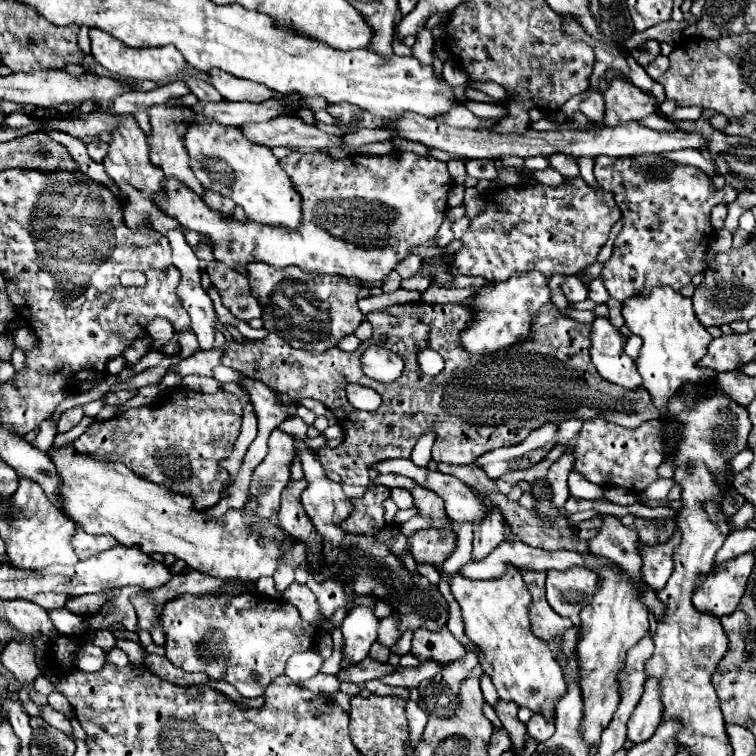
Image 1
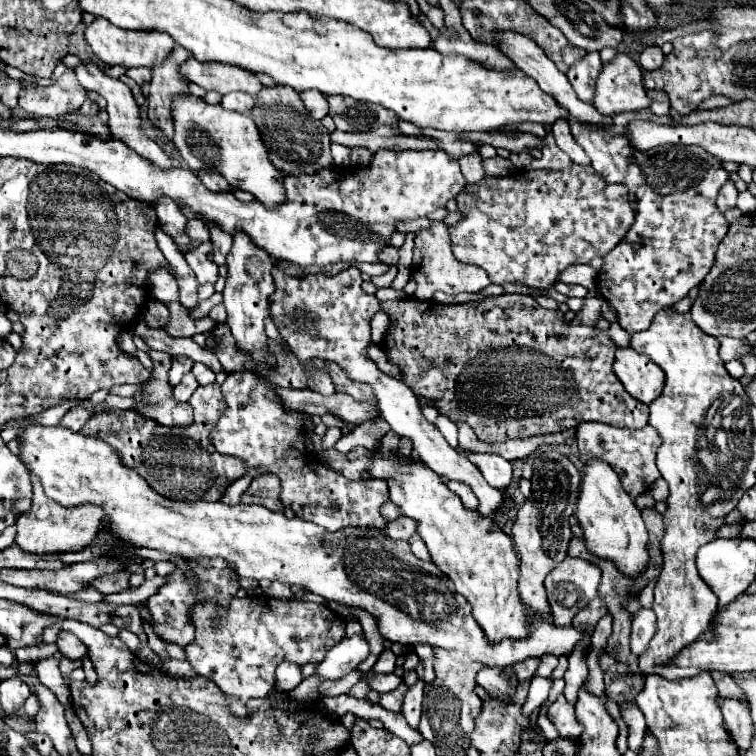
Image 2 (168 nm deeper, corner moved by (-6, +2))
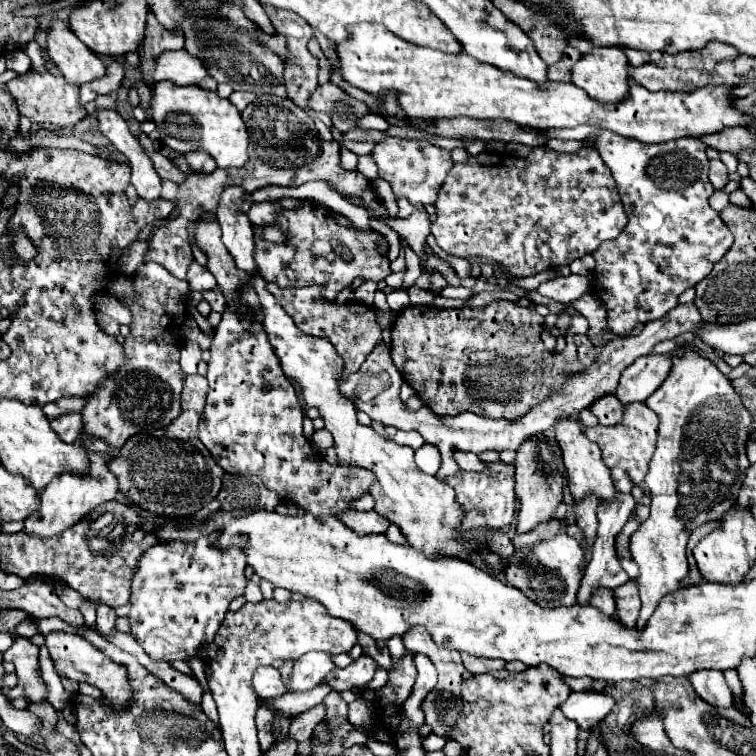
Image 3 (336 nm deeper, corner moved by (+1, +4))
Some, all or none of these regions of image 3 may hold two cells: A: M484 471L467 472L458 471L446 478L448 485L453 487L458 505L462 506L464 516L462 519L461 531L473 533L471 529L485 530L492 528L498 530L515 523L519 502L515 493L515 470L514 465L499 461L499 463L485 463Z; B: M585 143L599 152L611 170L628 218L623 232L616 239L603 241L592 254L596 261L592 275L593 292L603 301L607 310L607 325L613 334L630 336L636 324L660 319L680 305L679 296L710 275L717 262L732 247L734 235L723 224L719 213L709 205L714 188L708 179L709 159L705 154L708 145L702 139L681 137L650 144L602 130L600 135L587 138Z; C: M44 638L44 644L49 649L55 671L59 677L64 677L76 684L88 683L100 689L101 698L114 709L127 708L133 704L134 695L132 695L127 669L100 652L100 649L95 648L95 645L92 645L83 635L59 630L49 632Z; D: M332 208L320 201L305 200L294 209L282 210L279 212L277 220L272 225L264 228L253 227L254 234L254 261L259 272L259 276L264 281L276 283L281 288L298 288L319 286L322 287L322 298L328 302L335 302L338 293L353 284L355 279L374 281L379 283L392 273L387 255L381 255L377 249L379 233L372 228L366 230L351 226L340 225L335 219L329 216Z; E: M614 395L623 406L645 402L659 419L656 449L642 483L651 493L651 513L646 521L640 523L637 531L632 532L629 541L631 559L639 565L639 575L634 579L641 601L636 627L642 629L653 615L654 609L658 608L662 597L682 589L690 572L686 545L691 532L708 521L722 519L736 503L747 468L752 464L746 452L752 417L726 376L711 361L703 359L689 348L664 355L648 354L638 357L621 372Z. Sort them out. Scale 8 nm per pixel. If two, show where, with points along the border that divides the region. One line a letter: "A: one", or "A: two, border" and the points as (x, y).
A: one
B: one
C: one
D: one
E: two, border (683, 349), (681, 355), (676, 355), (671, 360), (668, 374), (645, 401)

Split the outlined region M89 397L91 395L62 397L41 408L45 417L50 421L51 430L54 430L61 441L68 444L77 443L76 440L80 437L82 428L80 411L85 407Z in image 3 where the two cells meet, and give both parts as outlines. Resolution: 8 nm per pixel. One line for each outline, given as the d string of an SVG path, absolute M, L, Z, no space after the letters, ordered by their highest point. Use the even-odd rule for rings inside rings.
M75 395L73 397L62 397L55 402L52 401L52 403L44 405L41 409L43 413L45 413L45 417L51 422L53 419L58 419L70 412L80 413L81 409L85 407L85 403L87 403L89 397L91 397L91 395L85 395L85 397L77 397Z
M70 412L50 422L51 430L54 430L59 439L68 444L77 443L82 428L82 418L79 412Z

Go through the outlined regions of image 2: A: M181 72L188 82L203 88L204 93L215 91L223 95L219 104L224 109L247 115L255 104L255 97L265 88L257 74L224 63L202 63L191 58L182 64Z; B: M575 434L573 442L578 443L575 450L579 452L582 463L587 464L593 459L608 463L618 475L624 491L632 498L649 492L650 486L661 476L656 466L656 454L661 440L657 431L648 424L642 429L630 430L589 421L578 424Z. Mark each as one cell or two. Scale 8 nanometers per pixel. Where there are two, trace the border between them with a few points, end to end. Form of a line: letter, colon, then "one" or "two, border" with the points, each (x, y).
A: two, border (223, 96), (228, 92), (241, 91), (250, 94), (254, 98)
B: one

